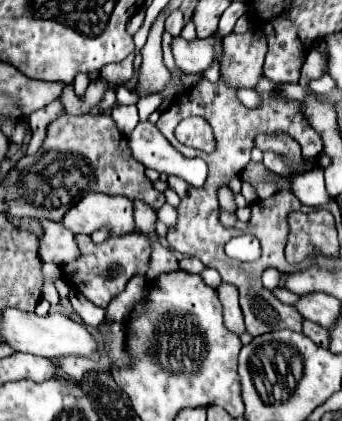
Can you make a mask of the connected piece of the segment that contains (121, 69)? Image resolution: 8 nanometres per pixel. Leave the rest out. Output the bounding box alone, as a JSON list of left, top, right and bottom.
[101,54,135,84]

